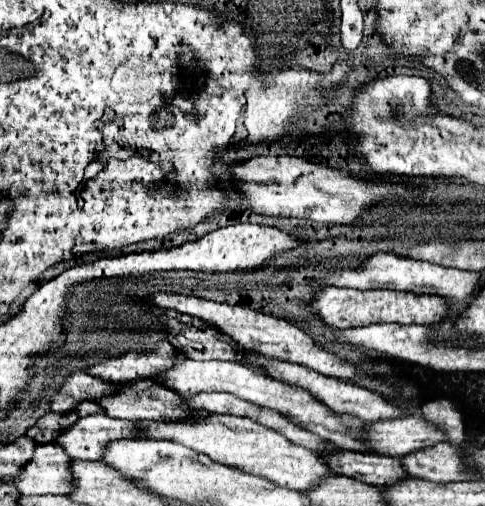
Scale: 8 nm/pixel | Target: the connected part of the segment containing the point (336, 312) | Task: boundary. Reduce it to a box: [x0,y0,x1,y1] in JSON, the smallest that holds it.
[313,286,447,328]

